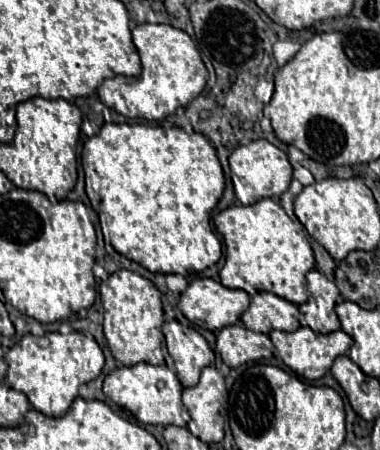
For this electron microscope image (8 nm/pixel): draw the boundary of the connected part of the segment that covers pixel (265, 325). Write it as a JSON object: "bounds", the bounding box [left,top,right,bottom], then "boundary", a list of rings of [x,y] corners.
{"bounds":[241,291,301,333],"boundary":[[[259,291],[249,309],[241,317],[243,325],[257,333],[271,333],[275,329],[295,331],[301,325],[301,313],[295,303],[267,291]]]}

